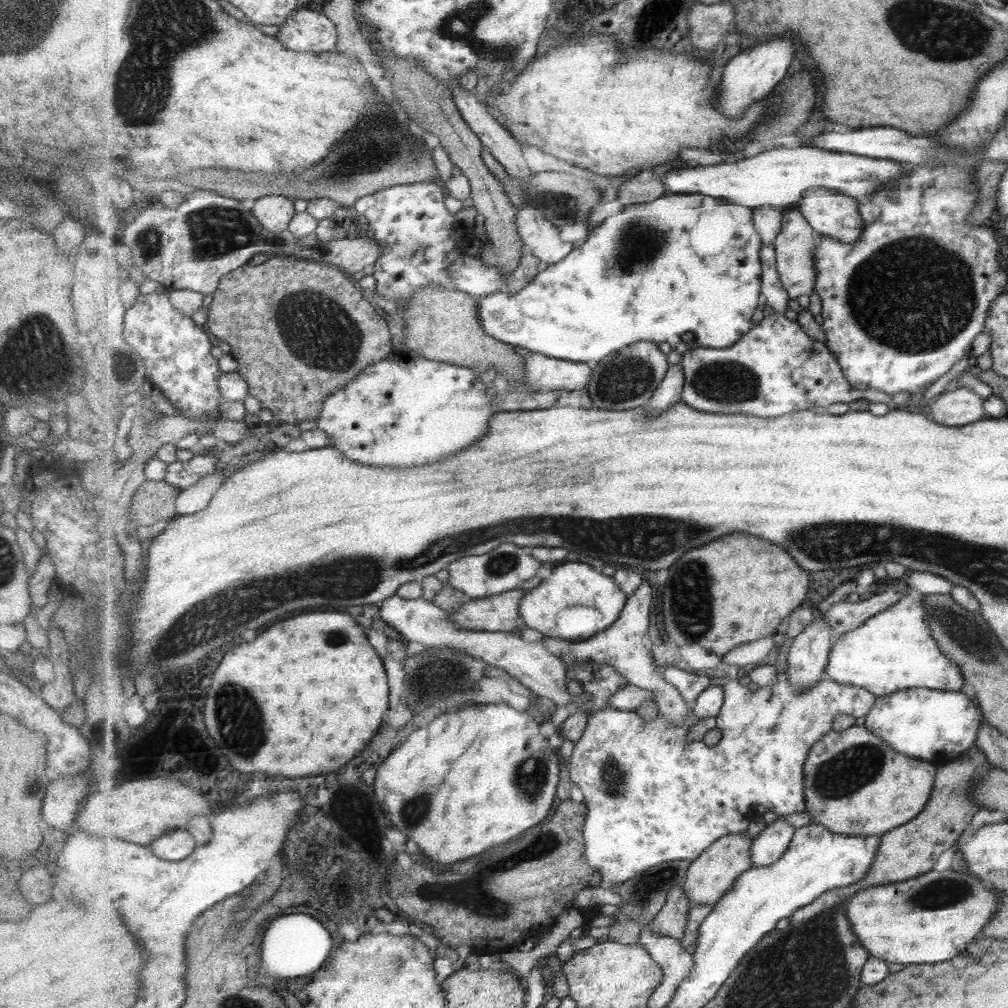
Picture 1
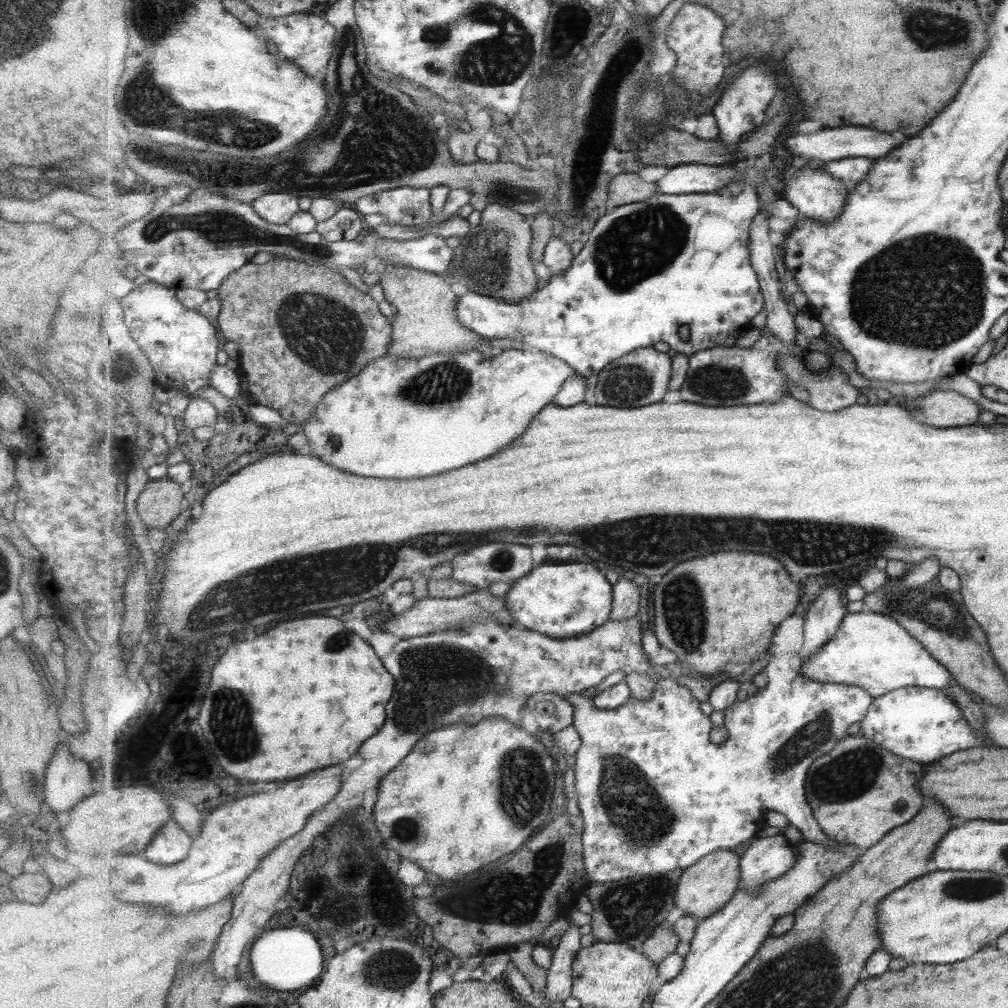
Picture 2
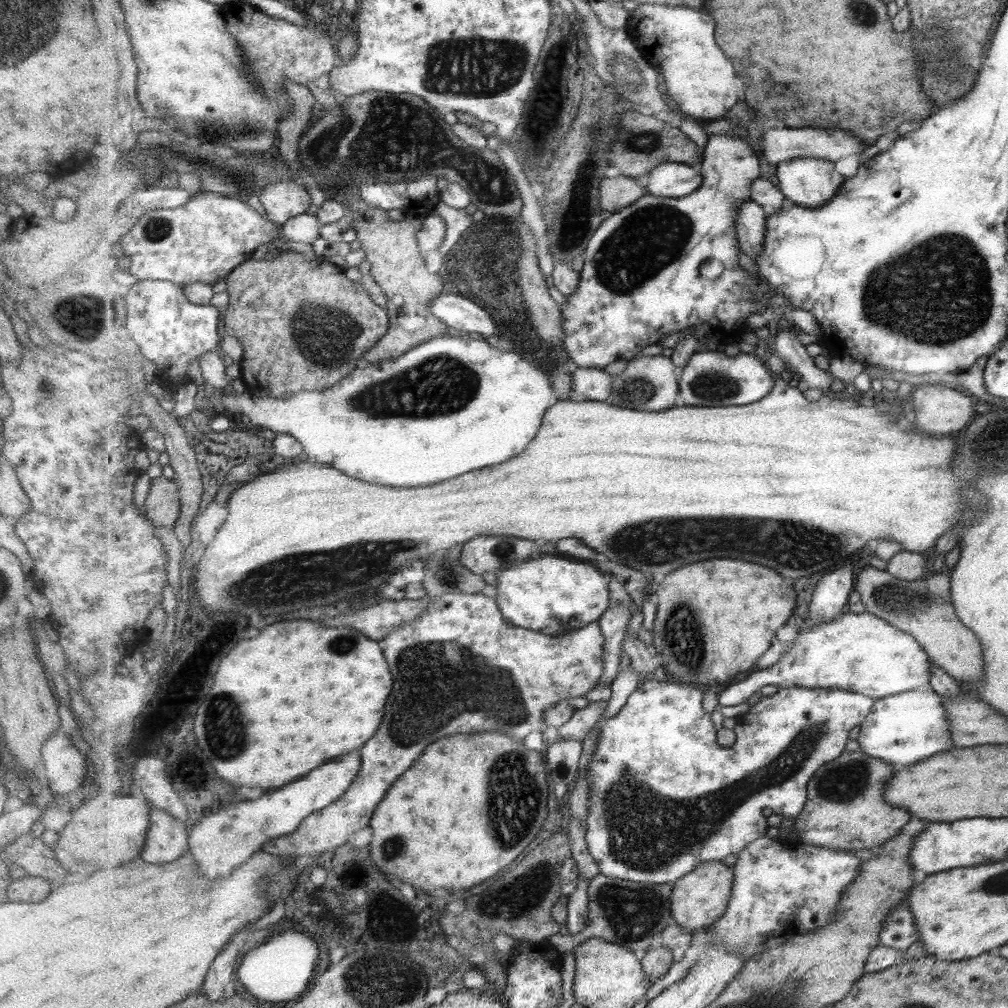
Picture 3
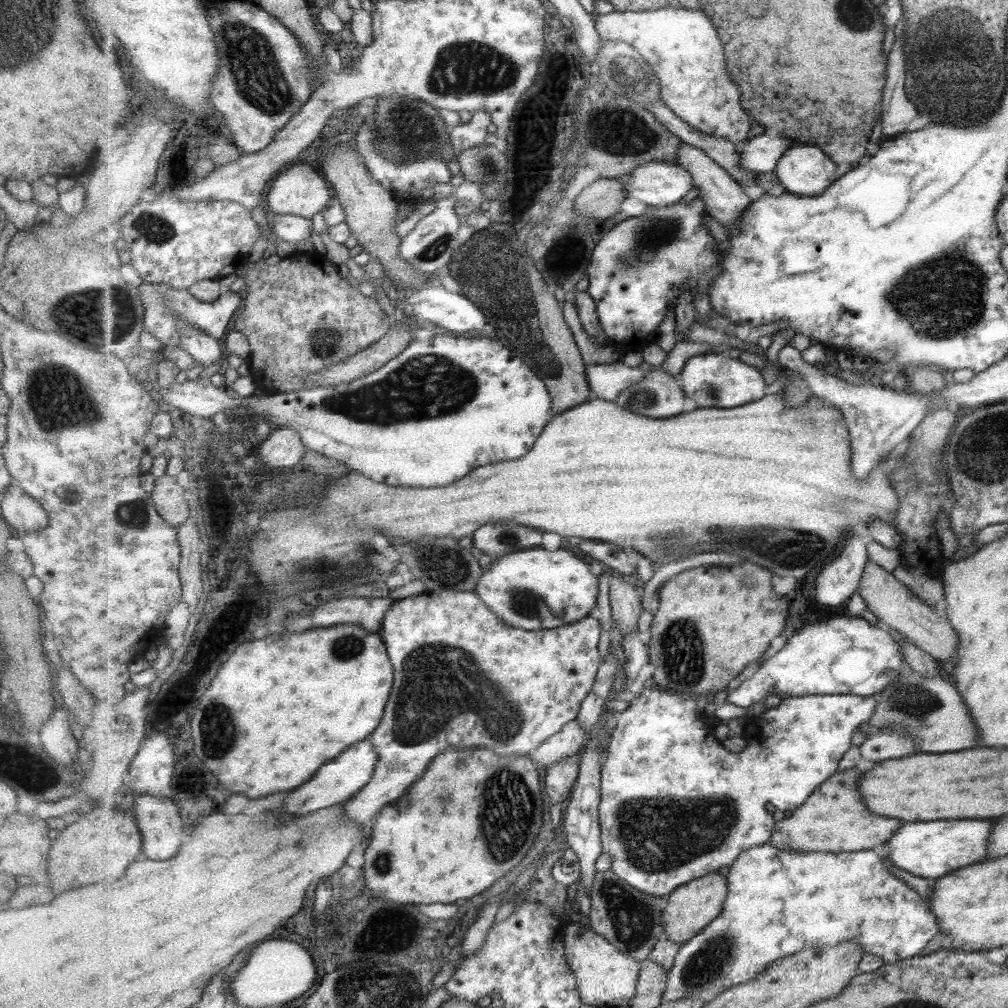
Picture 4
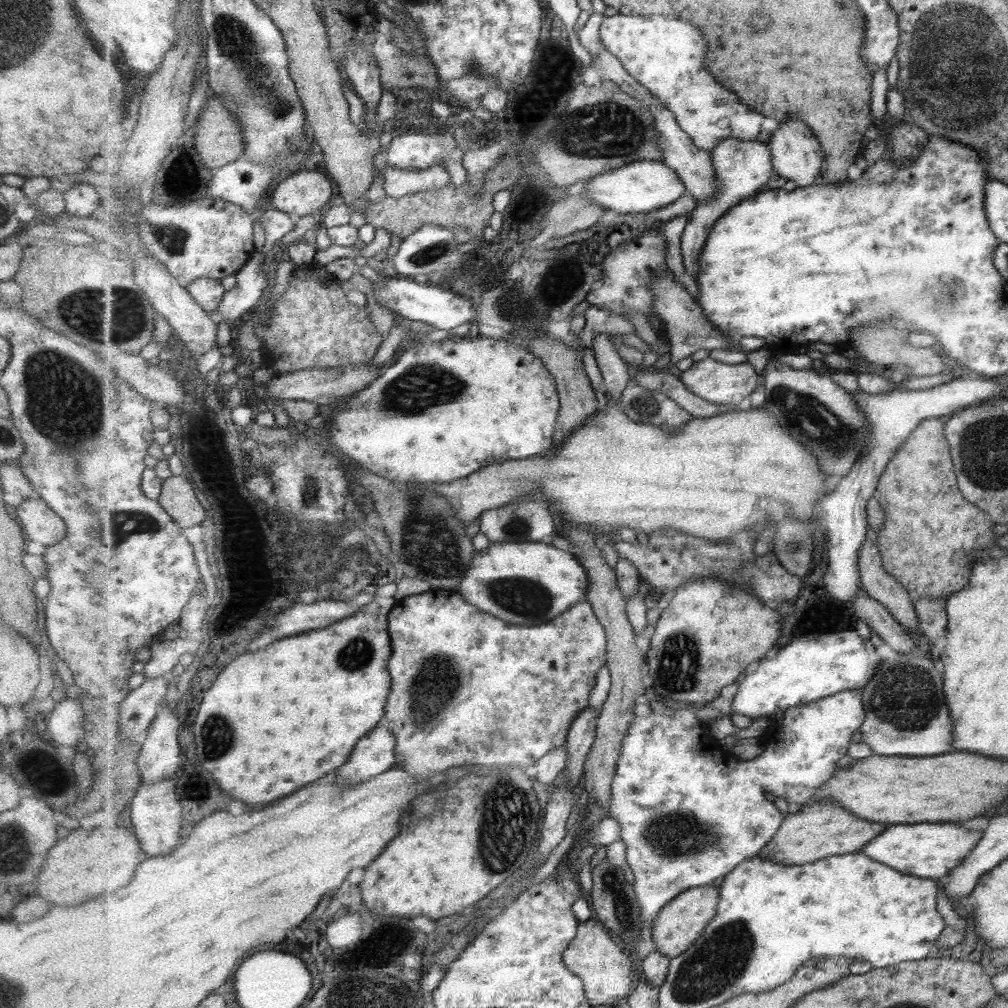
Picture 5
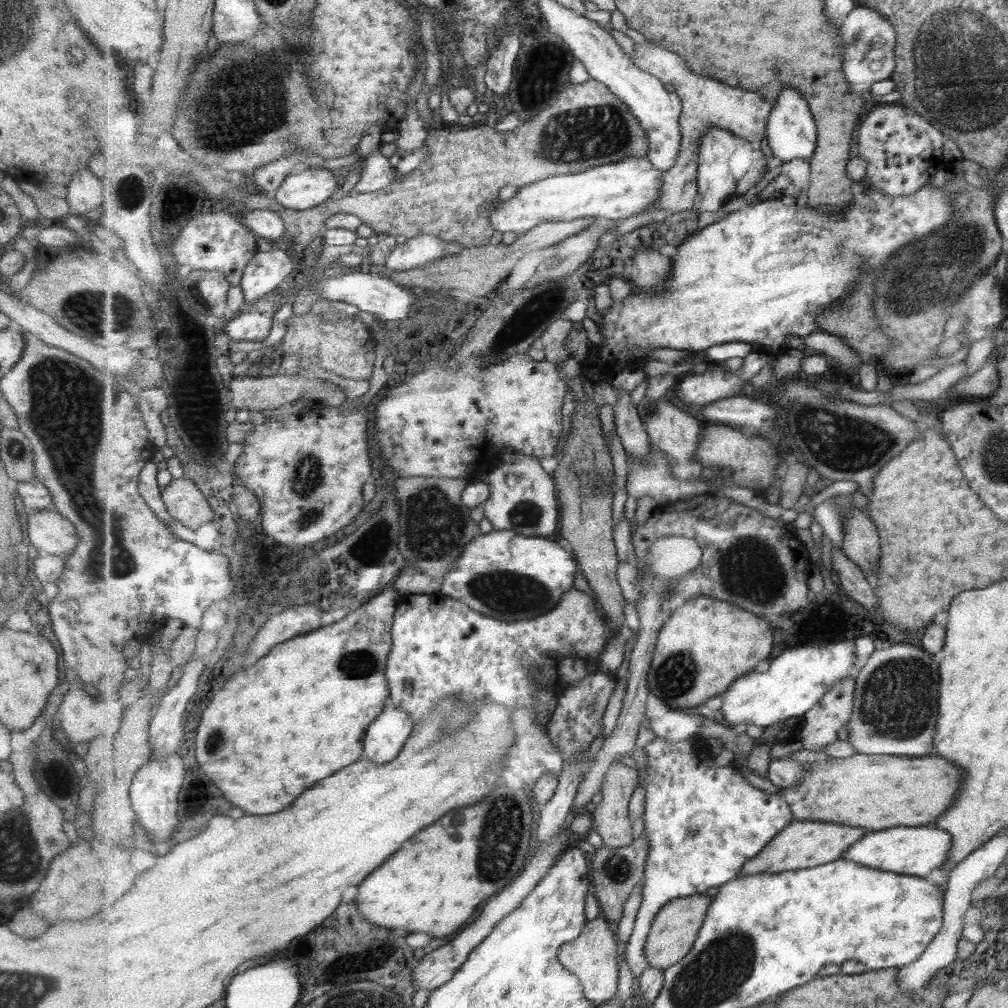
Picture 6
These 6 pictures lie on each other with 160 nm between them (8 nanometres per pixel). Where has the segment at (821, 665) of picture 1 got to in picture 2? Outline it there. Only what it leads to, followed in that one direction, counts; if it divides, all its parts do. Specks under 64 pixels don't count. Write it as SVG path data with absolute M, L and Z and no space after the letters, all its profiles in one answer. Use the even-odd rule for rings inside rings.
M834 585L827 587L804 616L805 644L803 644L803 648L798 654L798 664L803 664L803 662L813 658L838 634L838 630L841 628L847 614L847 607L845 608L841 603L841 592Z

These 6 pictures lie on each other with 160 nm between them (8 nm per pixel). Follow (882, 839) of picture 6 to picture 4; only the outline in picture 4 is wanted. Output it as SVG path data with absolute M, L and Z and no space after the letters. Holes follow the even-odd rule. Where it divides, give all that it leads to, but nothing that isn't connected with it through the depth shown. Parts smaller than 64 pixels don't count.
M943 820L943 822L909 822L905 824L899 834L889 840L890 844L891 860L903 870L913 874L913 876L920 876L921 878L939 878L945 876L955 869L963 869L966 866L979 863L979 860L987 858L987 851L990 849L989 832L991 832L991 826L989 822L983 822L983 820Z

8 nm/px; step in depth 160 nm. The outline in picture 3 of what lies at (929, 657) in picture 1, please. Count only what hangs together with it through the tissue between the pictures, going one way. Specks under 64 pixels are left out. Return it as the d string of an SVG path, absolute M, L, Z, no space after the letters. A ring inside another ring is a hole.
M866 610L862 614L845 612L833 622L824 623L817 627L806 626L801 635L795 639L793 647L787 647L786 655L771 669L754 670L748 679L727 687L720 693L720 706L737 706L743 704L753 692L761 690L763 686L777 686L779 688L815 688L815 689L843 689L849 692L865 694L871 698L880 699L900 692L917 689L930 682L931 662L926 652L919 646L917 640L909 634L893 627L885 619L871 614Z

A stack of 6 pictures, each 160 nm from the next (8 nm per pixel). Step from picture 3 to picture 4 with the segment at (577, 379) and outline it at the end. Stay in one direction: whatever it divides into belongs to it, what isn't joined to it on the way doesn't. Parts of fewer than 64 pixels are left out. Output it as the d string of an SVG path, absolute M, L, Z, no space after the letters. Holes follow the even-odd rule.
M620 360L589 367L586 370L593 392L605 400L616 402L619 395L643 380L645 371L639 367L626 366Z

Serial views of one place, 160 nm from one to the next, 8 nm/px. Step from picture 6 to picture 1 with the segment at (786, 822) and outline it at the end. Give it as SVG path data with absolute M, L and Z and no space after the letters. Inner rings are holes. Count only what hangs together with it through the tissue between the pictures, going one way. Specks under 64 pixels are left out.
M398 593L390 596L386 601L381 603L380 617L390 625L396 632L408 642L420 643L425 648L429 647L449 647L455 650L465 650L467 654L473 654L475 658L482 658L486 664L497 666L507 672L509 676L517 679L521 684L531 689L532 692L545 699L551 699L553 703L559 706L568 706L569 712L574 713L575 709L580 707L580 704L571 702L571 694L567 692L567 683L570 678L568 676L568 666L561 656L549 652L543 644L543 640L536 642L527 642L520 638L519 633L492 633L485 631L476 631L471 629L459 628L451 618L449 612L442 610L436 606L434 601L427 600L423 597L417 600L407 600L401 598ZM814 609L809 611L799 610L796 612L796 616L790 618L787 630L785 630L784 634L780 637L779 646L781 647L781 653L779 653L778 666L775 667L777 668L777 683L775 683L773 687L759 688L753 692L753 690L749 690L747 686L743 686L739 680L725 681L722 687L723 692L725 692L725 700L723 700L723 706L721 706L719 716L715 716L715 728L723 732L722 742L719 742L718 746L708 746L707 743L704 742L704 737L699 738L699 742L687 740L685 734L691 734L691 726L695 726L697 719L692 709L690 716L682 722L681 727L676 726L674 722L668 722L668 718L666 718L665 714L660 714L653 722L647 722L646 719L635 710L617 710L612 706L608 706L607 708L586 708L589 717L588 727L586 728L583 738L574 746L568 770L570 780L583 790L584 800L590 808L584 828L584 837L587 843L586 857L588 863L602 874L603 885L609 885L611 889L615 889L620 884L619 882L625 882L630 878L635 878L635 875L645 872L645 870L650 869L652 866L661 865L662 862L665 861L694 861L721 837L726 837L728 834L745 833L746 830L751 830L751 826L755 826L757 817L755 810L759 810L759 806L763 806L767 810L775 812L779 817L807 811L806 786L804 785L806 775L804 774L804 768L811 750L814 749L819 739L822 739L827 733L833 730L835 717L839 715L849 715L855 718L861 718L861 716L866 717L875 706L875 701L878 700L878 696L873 694L870 690L852 685L843 685L829 678L825 678L809 690L796 690L795 687L791 685L791 676L787 675L789 669L786 667L788 665L789 649L797 636L804 633L804 630L811 625L813 620L815 620Z

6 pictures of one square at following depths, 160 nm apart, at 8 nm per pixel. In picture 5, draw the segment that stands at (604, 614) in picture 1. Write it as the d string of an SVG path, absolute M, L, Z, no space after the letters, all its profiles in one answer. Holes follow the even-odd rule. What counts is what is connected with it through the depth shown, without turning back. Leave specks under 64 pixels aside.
M515 542L515 544L491 544L487 549L476 552L474 555L474 561L472 562L471 570L467 573L464 581L457 588L459 592L463 593L463 596L471 603L475 608L483 610L488 614L494 615L496 618L501 618L509 623L514 623L518 626L535 627L542 626L551 621L555 621L555 618L566 614L567 611L571 611L571 607L577 605L577 603L588 596L588 590L590 589L590 578L587 574L587 569L582 565L581 560L575 555L560 550L554 545L541 543L541 542Z

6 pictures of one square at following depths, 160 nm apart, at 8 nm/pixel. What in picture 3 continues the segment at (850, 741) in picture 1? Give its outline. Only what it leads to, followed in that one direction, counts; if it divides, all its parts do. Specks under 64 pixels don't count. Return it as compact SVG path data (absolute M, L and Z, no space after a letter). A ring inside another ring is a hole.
M860 748L855 752L843 752L841 758L823 765L808 785L806 809L795 820L794 834L799 838L798 842L839 851L856 851L881 847L887 841L897 837L899 830L909 822L911 816L907 810L895 808L885 800L885 788L893 776L895 776L895 768L891 764L865 754Z

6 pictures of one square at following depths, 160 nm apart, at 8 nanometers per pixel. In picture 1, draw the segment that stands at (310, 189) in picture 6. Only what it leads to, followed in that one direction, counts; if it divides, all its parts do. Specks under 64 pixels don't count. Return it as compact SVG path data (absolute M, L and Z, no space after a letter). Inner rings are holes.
M265 196L251 205L252 213L271 232L285 232L295 218L294 200L285 196Z

